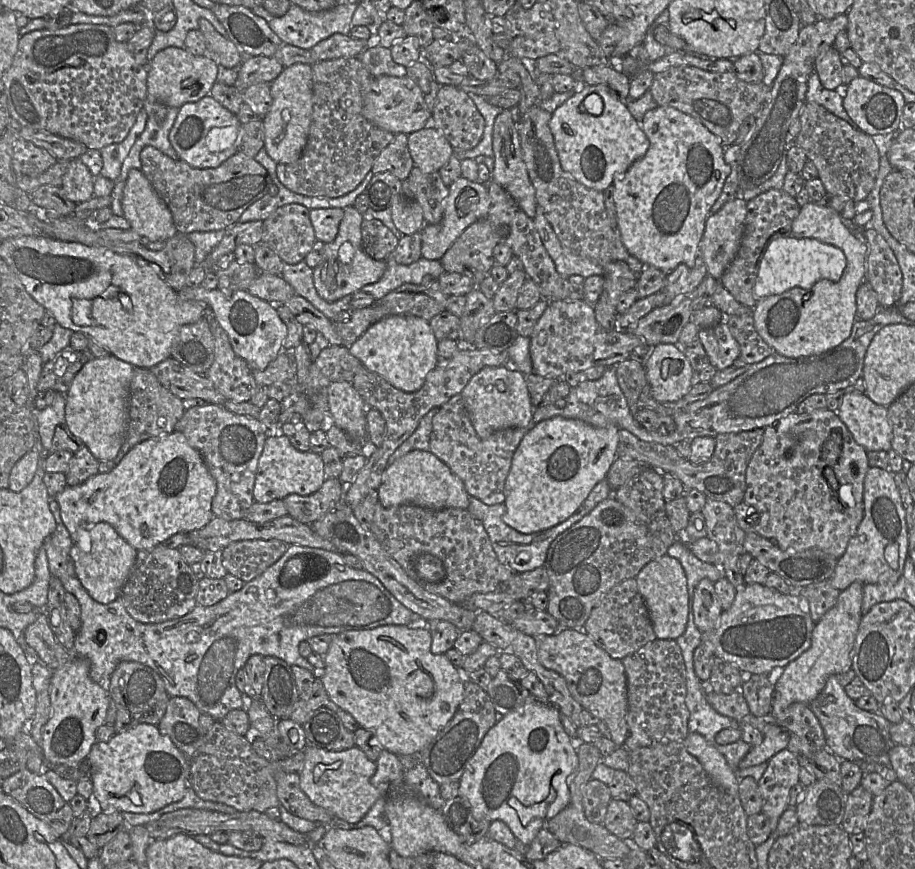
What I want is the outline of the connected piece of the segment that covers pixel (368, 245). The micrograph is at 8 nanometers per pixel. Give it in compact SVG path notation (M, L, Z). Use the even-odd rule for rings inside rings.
M363 218L361 238L363 250L374 260L386 260L399 241L389 228L375 218Z

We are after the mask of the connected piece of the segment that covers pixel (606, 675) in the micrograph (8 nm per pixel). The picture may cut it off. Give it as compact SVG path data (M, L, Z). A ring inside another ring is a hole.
M560 629L557 634L551 636L532 636L532 637L539 637L538 657L542 665L545 668L549 670L553 670L554 672L561 675L566 681L571 696L581 705L581 707L584 710L591 712L595 717L597 717L600 721L603 721L607 725L610 732L610 739L616 744L617 747L623 746L628 733L628 727L626 722L628 700L627 700L627 679L626 679L625 668L622 661L620 659L612 658L607 652L599 648L594 643L594 641L584 632L584 630Z

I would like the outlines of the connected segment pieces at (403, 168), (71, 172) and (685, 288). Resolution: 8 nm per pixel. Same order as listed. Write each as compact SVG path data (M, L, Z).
M397 133L393 141L385 147L376 158L371 168L373 176L382 172L390 172L399 180L408 178L414 163L408 147L408 136Z
M75 158L68 162L61 188L69 200L81 203L94 196L94 179L88 167Z
M698 251L694 267L680 264L668 273L666 285L662 290L666 295L666 305L675 298L696 290L707 275L706 264Z

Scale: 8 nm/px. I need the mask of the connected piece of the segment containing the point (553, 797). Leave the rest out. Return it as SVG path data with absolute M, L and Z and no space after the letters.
M535 700L514 712L499 716L469 759L459 780L458 795L467 799L476 820L501 820L517 840L529 846L546 822L569 803L569 781L578 767L576 742L566 733L558 708L550 703Z

